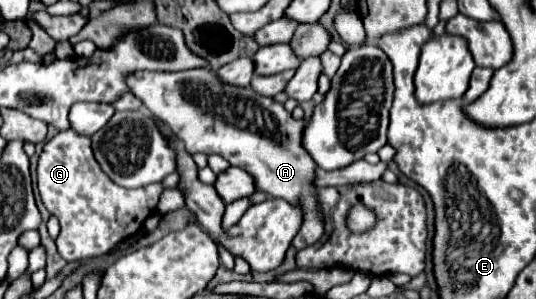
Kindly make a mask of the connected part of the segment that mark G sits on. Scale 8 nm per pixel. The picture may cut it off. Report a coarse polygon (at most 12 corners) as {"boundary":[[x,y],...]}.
{"boundary":[[59,132],[37,182],[67,262],[139,232],[161,184],[117,186],[91,138]]}

